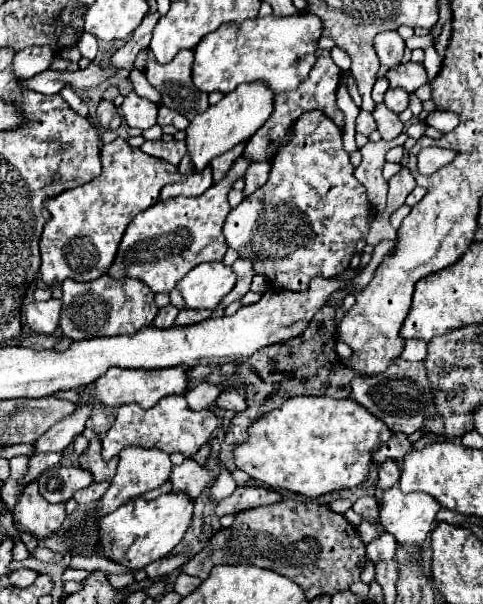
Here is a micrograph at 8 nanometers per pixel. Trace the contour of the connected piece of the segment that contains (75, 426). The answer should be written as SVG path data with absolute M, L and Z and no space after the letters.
M83 403L83 405L77 405L75 413L61 419L57 425L53 425L41 439L37 439L35 447L37 447L37 453L39 451L63 451L77 435L83 433L85 429L85 421L89 417L93 409L93 403Z

